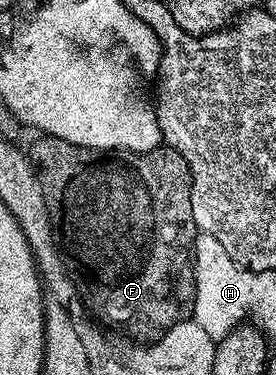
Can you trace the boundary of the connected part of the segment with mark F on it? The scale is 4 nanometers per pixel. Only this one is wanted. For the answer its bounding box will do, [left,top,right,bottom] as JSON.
[29,134,197,342]

